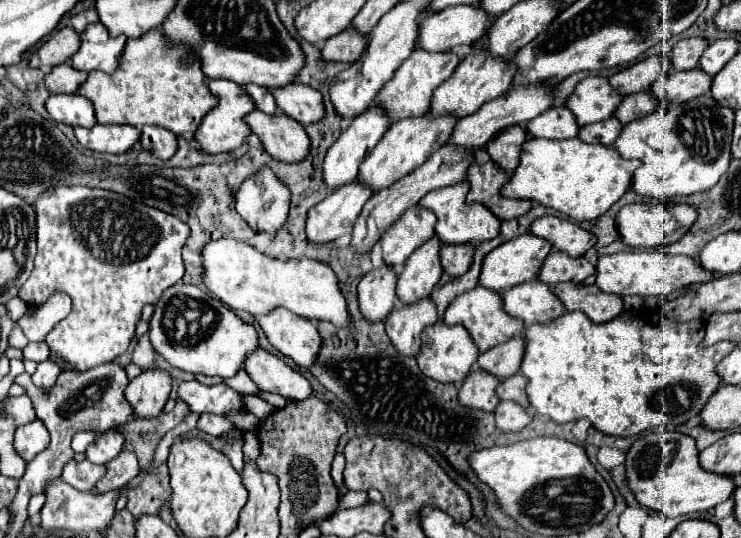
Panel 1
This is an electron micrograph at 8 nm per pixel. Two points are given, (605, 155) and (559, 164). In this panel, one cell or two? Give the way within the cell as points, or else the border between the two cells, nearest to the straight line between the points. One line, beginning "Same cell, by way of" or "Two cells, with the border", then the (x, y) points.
Same cell, by way of (591, 168)

